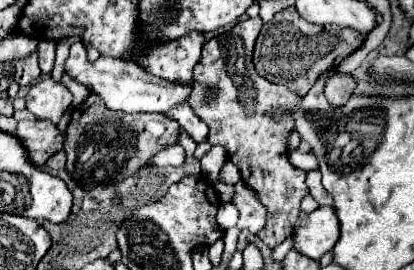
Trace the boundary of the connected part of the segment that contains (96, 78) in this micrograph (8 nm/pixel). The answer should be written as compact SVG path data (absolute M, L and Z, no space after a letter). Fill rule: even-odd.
M82 43L72 45L70 57L64 63L64 73L70 75L74 81L82 83L90 93L96 93L108 109L124 113L166 113L178 103L186 103L192 91L188 85L166 83L164 79L154 77L152 73L144 71L140 65L134 65L132 61L104 55L100 55L96 61L88 61Z

